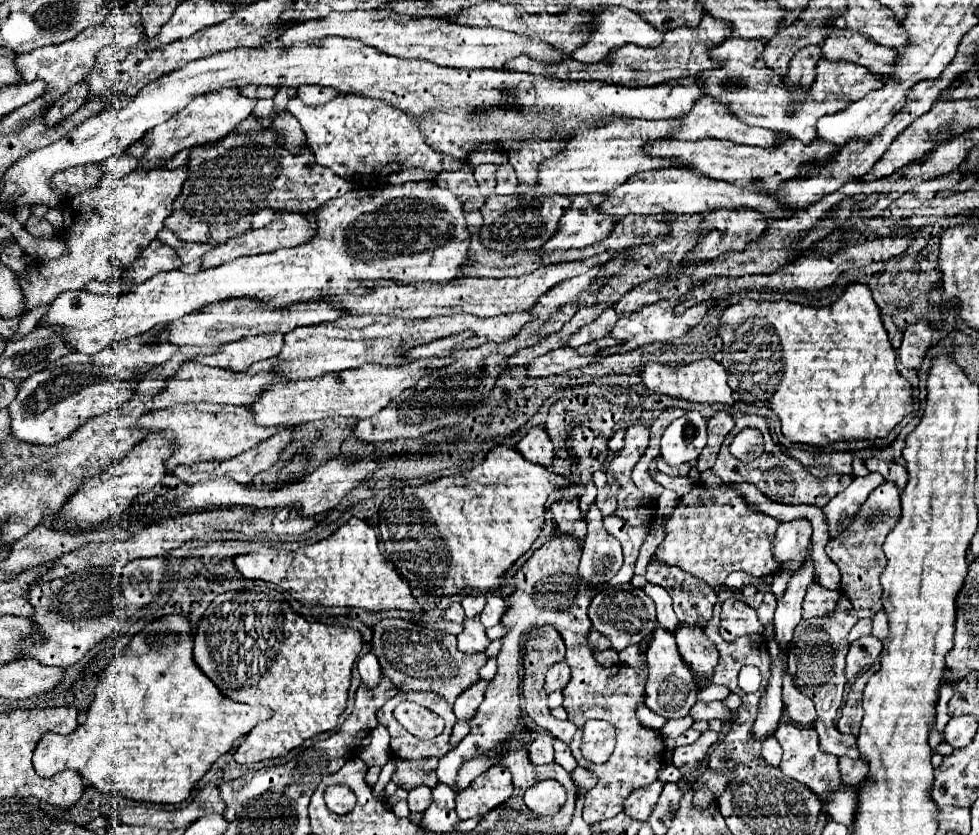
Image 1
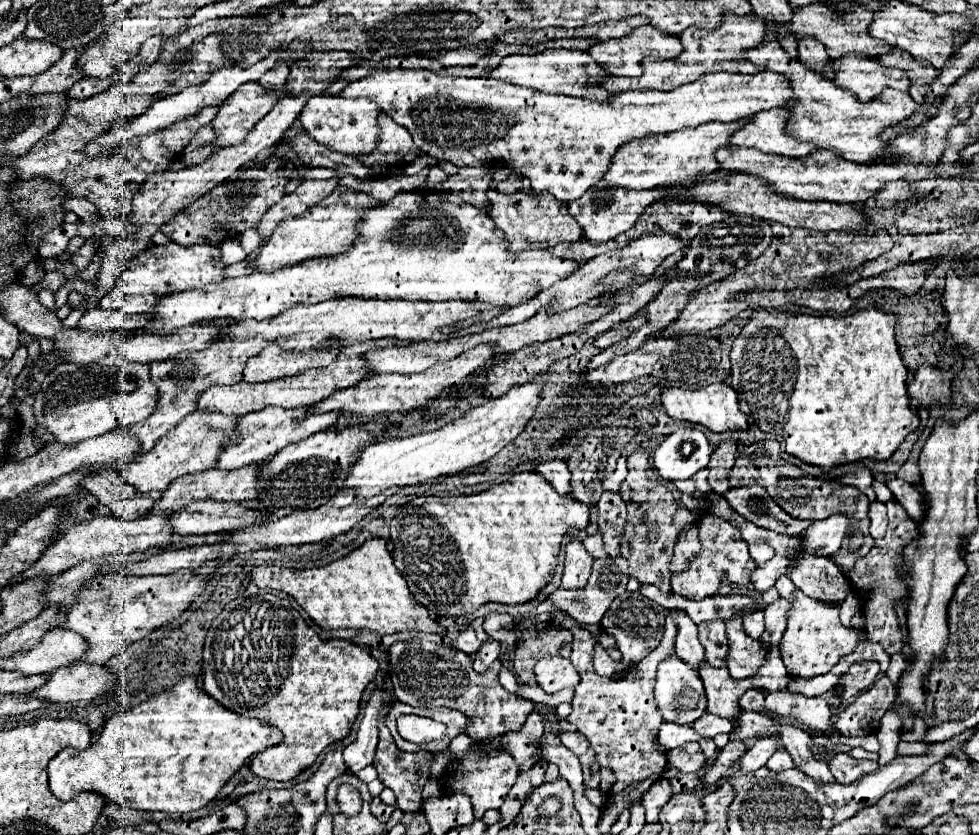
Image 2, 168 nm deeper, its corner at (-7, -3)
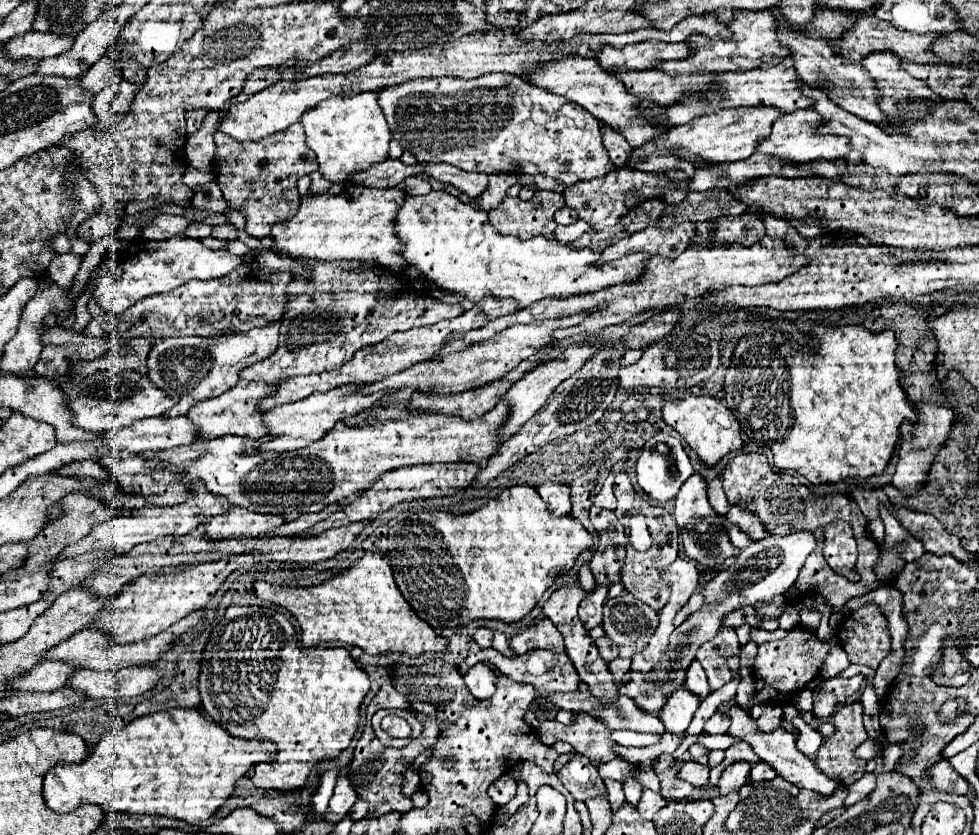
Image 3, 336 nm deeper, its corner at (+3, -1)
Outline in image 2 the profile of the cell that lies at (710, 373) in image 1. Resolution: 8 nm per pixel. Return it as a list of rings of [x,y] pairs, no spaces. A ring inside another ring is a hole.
[[[715,382],[699,390],[685,390],[685,388],[665,388],[661,392],[661,402],[667,410],[667,414],[675,420],[689,420],[693,424],[703,424],[713,432],[723,432],[723,430],[739,430],[747,428],[747,416],[739,408],[737,392],[727,386],[725,382]]]

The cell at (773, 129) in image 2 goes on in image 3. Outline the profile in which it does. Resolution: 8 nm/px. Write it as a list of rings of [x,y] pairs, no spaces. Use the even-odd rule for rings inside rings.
[[[797,110],[791,114],[781,116],[773,124],[773,132],[769,138],[765,138],[757,150],[765,154],[779,154],[785,158],[791,158],[795,162],[829,162],[833,158],[847,158],[849,154],[849,138],[845,136],[825,136],[819,134],[819,126],[823,126],[827,120],[821,118],[815,110]]]

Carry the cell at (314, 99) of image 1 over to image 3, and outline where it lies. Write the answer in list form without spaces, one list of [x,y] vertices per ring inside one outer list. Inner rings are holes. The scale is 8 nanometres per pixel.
[[[363,92],[351,98],[329,98],[309,110],[301,118],[301,124],[307,134],[307,146],[317,156],[319,172],[331,184],[341,184],[355,172],[363,172],[373,164],[387,160],[391,132],[375,92]]]

